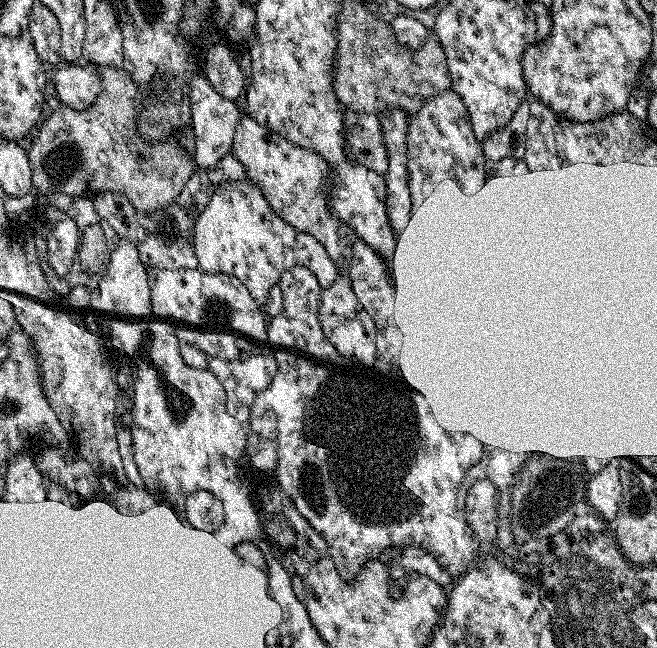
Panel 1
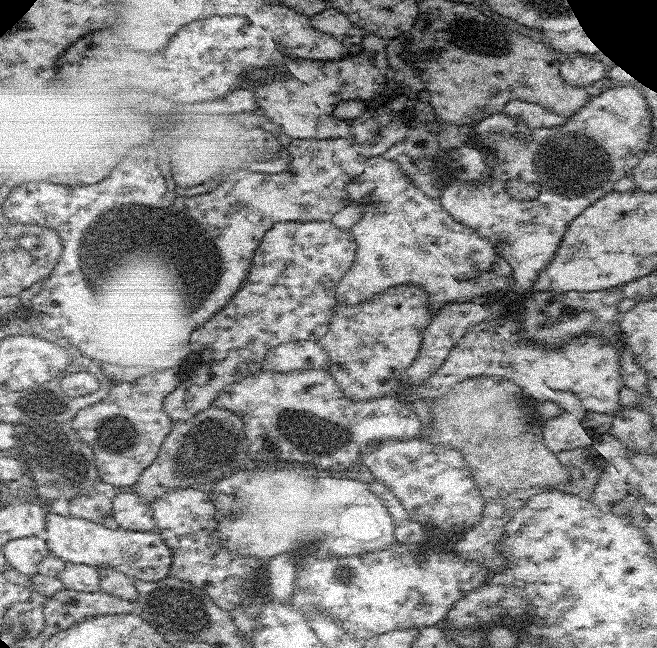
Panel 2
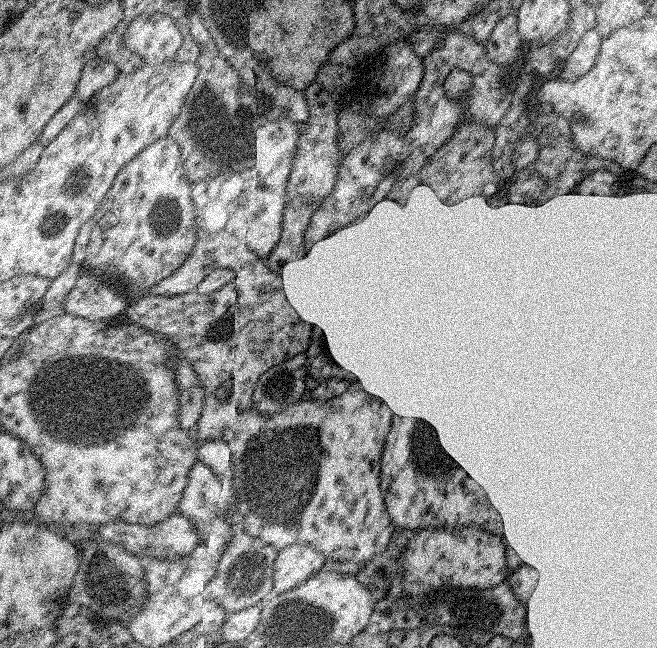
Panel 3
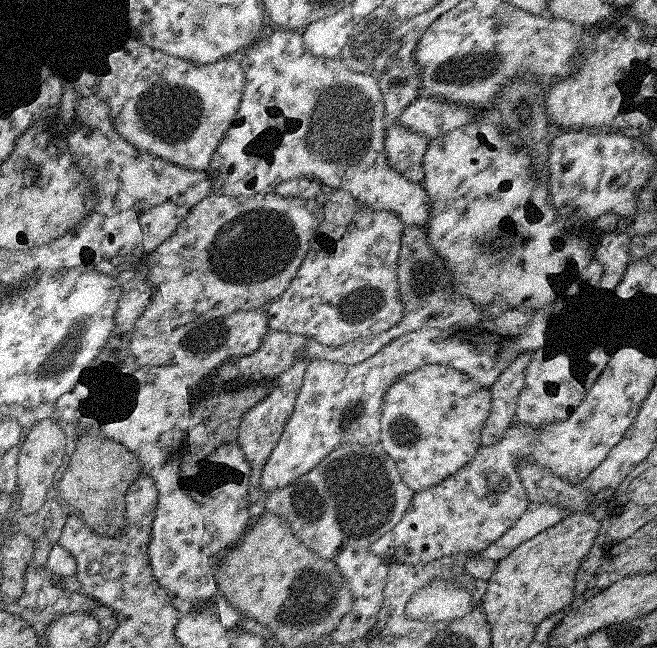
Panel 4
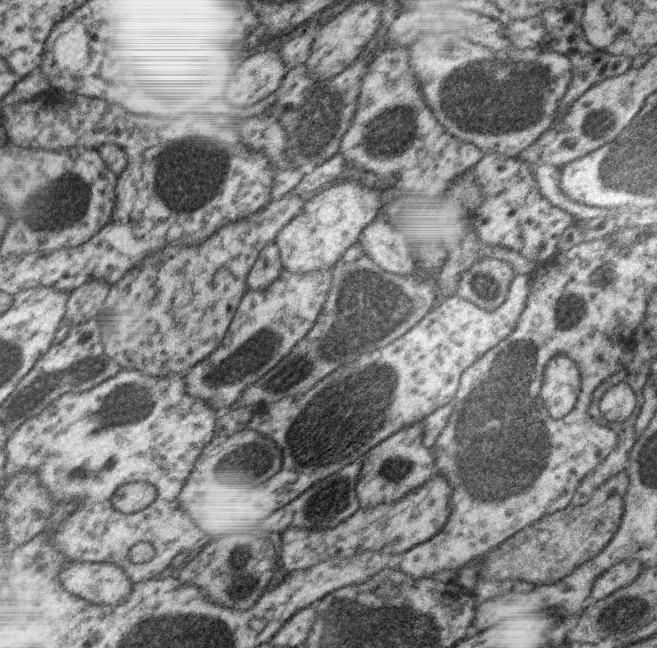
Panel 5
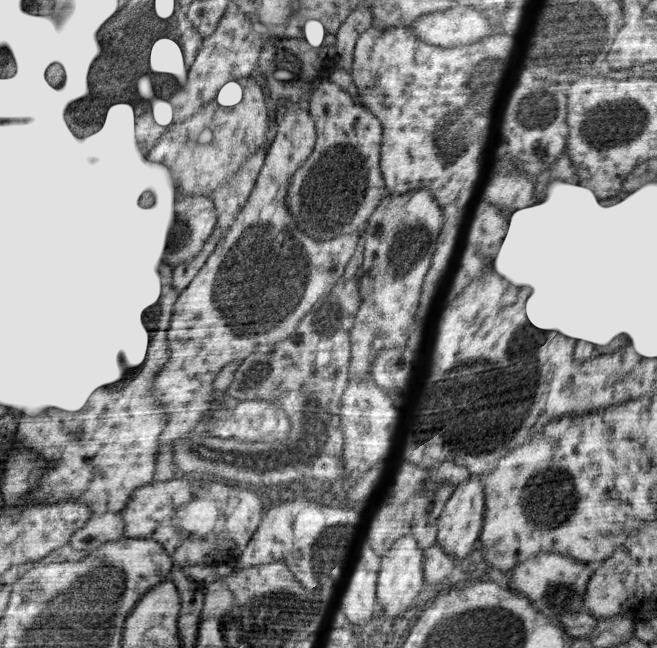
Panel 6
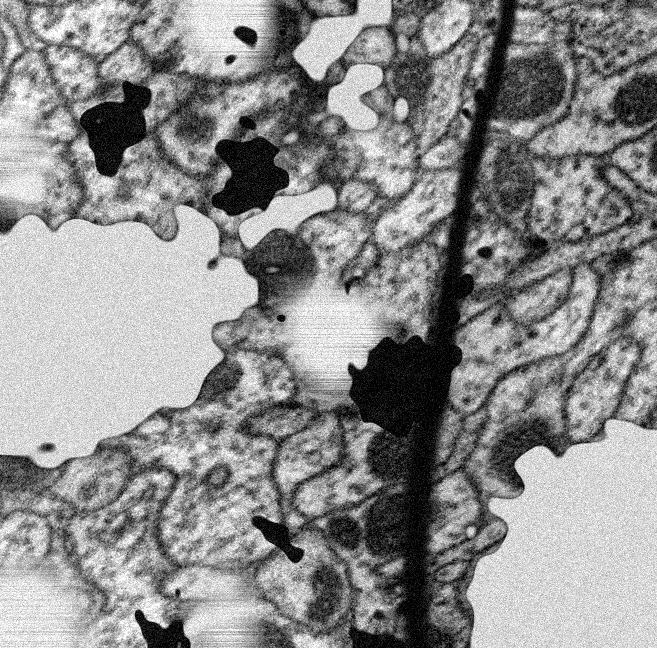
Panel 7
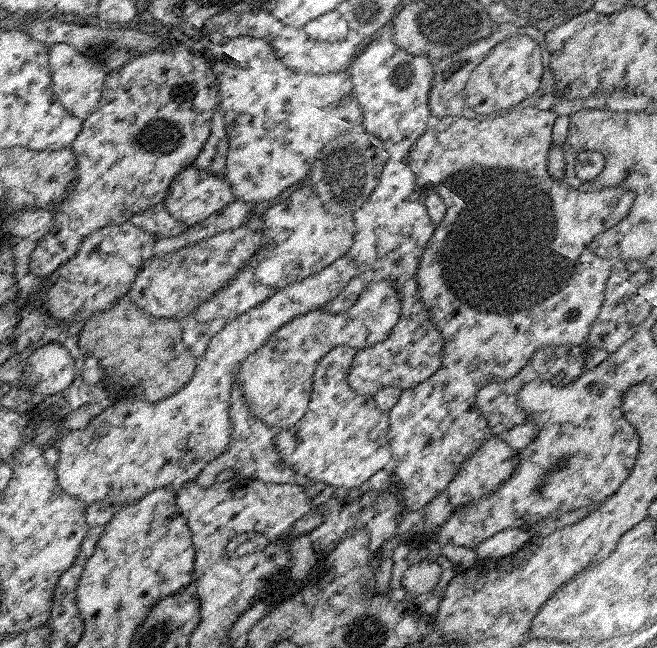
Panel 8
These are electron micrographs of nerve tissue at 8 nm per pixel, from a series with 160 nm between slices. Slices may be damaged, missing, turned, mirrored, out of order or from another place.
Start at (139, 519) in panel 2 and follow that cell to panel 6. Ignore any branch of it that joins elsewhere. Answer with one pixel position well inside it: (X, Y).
(460, 516)

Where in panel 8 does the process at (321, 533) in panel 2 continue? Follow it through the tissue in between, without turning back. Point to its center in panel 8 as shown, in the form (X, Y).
(196, 195)

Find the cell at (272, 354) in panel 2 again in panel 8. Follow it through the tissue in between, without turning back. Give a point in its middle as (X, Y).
(135, 446)

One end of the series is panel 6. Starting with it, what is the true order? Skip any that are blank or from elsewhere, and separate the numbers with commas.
6, 5, 7, 4, 3, 1, 8, 2

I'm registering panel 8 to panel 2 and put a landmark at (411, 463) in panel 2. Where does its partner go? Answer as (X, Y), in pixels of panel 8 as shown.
(184, 267)

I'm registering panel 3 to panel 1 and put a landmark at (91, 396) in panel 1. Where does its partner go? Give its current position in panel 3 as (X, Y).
(2, 111)

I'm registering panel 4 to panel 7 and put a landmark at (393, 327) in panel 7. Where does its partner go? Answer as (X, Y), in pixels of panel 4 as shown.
(349, 296)

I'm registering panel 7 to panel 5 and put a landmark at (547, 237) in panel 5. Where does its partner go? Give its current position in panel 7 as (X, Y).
(594, 232)

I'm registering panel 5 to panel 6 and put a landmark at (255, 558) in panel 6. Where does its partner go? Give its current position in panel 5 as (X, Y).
(470, 162)

